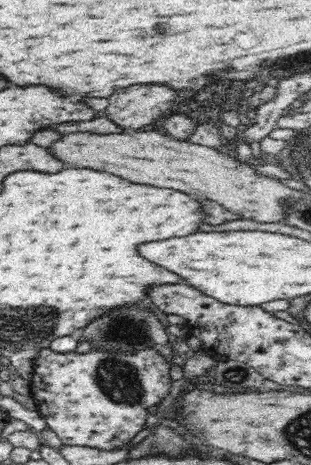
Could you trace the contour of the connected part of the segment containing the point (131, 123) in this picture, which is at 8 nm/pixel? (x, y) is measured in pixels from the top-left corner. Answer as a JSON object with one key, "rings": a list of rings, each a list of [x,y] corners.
{"rings":[[[166,85],[130,86],[110,96],[110,106],[104,114],[120,128],[138,131],[162,118],[177,97],[178,91]]]}

